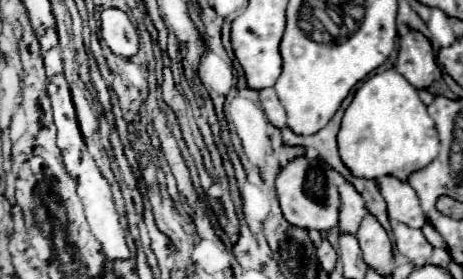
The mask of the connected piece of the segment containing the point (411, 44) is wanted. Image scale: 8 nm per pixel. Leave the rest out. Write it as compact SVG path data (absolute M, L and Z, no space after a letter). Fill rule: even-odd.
M409 31L401 37L395 69L417 89L427 89L433 83L438 65L431 43L423 33Z

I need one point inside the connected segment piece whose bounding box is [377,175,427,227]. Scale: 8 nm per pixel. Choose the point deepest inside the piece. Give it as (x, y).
(403, 204)

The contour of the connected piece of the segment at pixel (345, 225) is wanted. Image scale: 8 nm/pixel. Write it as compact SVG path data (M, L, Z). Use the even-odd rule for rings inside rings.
M349 183L339 185L341 195L341 207L339 207L339 231L345 233L357 233L357 225L361 223L361 217L365 217L367 207L361 197L361 193Z

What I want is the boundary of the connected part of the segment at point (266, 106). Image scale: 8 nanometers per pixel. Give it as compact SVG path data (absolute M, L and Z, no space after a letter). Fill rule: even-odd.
M261 89L259 91L259 103L261 103L263 111L267 113L267 119L275 127L279 127L279 129L287 127L287 115L285 115L285 109L283 109L283 105L281 105L275 89Z

